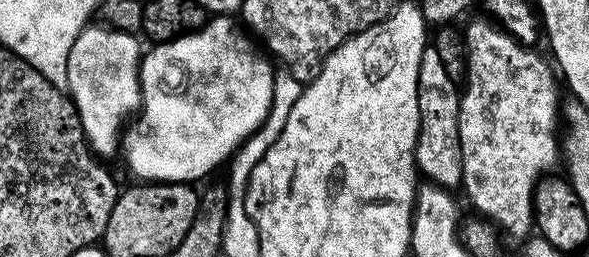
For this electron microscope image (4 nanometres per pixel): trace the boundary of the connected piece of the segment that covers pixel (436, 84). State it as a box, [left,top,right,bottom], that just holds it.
[415,47,462,191]

